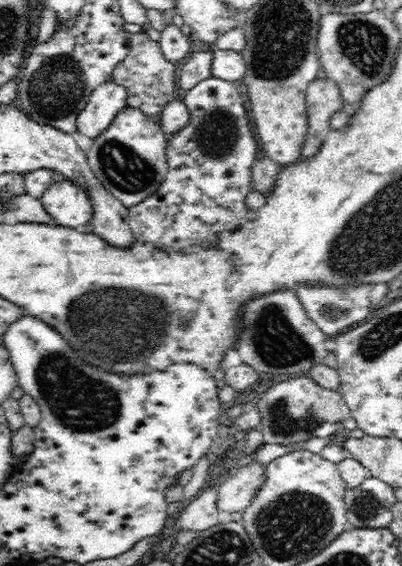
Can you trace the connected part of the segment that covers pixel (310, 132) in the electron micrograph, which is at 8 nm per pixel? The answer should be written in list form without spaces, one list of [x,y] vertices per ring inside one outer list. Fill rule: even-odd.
[[[328,78],[312,80],[305,89],[304,97],[308,112],[308,127],[301,156],[303,159],[309,159],[319,152],[325,136],[331,132],[331,117],[337,111],[342,111],[344,100],[337,84]]]

